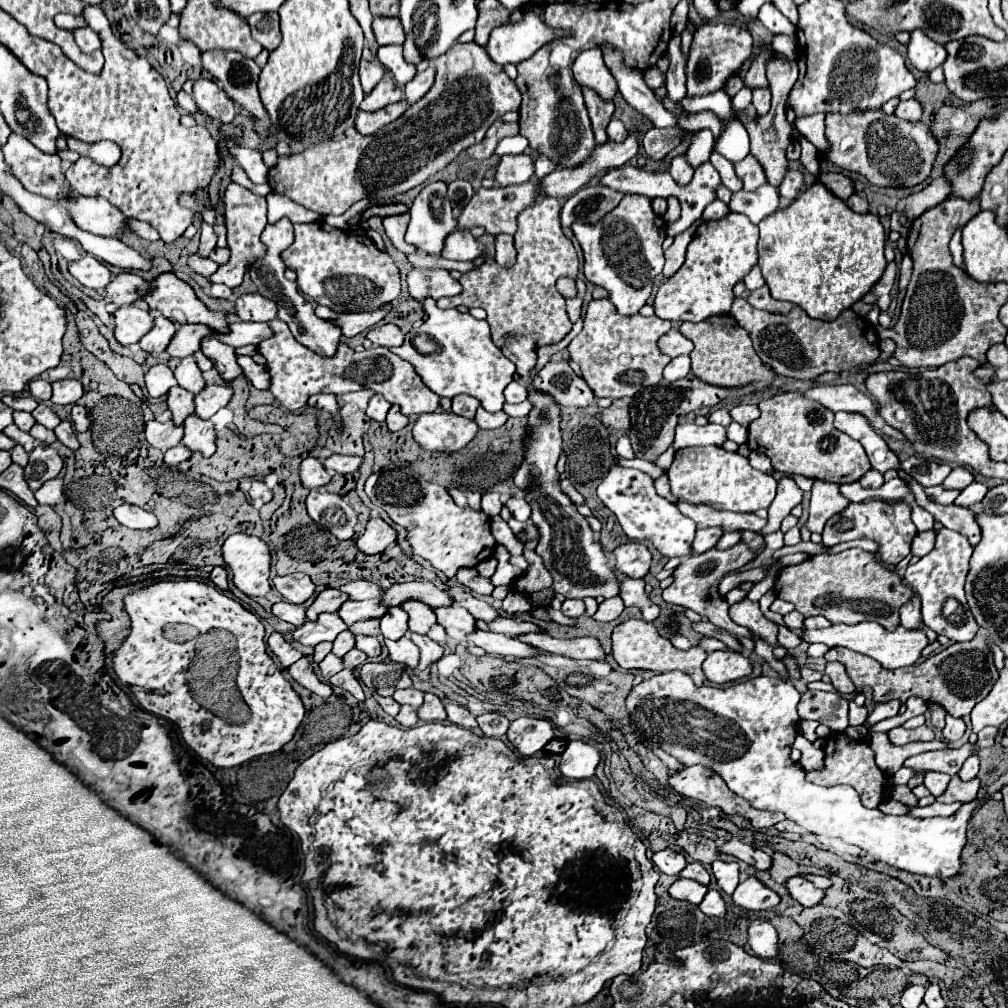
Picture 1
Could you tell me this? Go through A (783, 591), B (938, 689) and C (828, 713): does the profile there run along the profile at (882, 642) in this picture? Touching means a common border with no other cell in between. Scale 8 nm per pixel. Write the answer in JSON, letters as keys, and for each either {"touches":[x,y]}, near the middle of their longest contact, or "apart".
{"A":{"touches":[868,620]},"B":{"touches":[872,658]},"C":"apart"}

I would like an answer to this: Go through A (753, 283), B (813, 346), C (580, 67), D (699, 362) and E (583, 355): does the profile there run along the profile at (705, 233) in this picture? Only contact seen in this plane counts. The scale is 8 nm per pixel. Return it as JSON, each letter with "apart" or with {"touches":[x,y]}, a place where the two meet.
{"A":{"touches":[750,271]},"B":{"touches":[731,304]},"C":"apart","D":{"touches":[705,319]},"E":{"touches":[662,318]}}

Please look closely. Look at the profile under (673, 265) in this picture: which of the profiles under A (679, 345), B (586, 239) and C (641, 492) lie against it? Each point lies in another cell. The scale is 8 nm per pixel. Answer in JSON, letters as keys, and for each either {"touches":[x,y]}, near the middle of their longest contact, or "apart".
{"A":"apart","B":{"touches":[663,261]},"C":"apart"}

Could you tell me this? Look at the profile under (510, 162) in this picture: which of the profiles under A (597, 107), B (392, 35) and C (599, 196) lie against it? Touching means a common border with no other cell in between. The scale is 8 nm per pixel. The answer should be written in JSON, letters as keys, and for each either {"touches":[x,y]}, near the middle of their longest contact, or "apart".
{"A":"apart","B":"apart","C":"apart"}

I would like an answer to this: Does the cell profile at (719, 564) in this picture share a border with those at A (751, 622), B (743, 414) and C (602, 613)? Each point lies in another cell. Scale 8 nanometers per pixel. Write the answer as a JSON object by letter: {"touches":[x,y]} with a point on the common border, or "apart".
{"A":{"touches":[738,623]},"B":"apart","C":"apart"}

